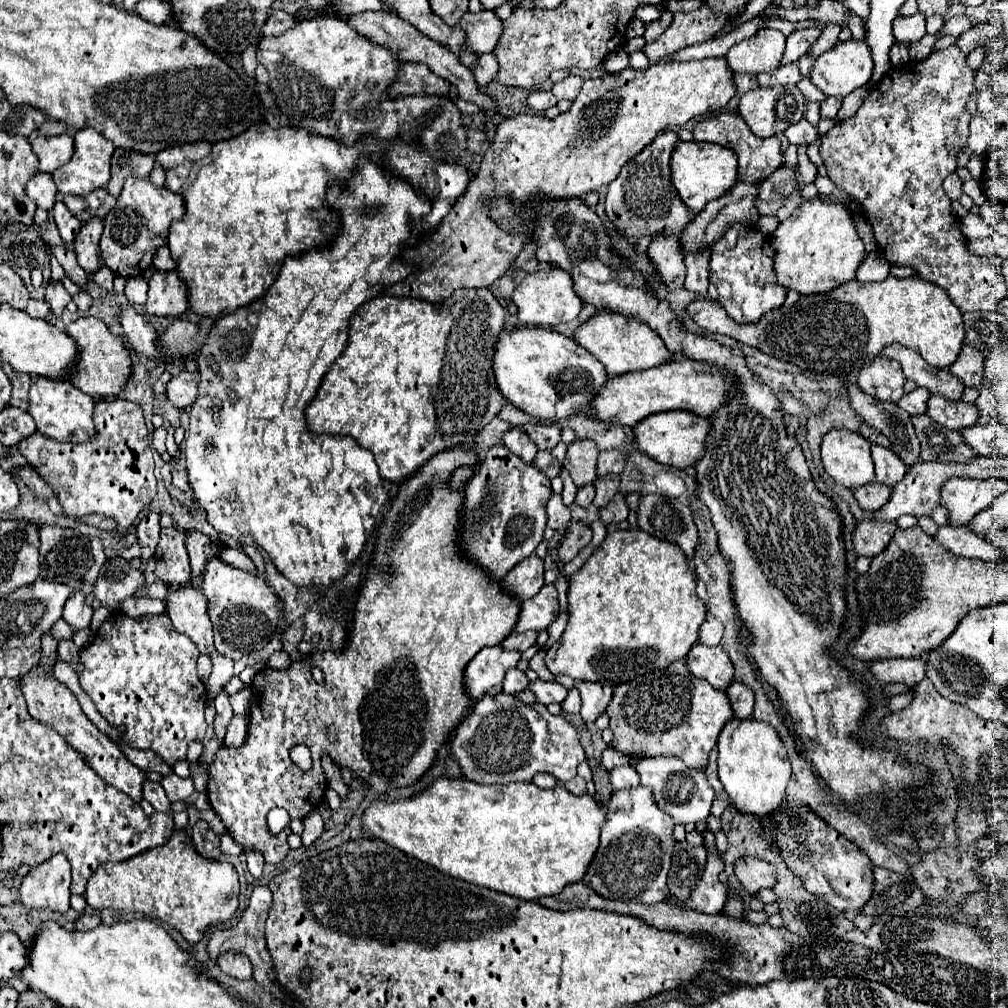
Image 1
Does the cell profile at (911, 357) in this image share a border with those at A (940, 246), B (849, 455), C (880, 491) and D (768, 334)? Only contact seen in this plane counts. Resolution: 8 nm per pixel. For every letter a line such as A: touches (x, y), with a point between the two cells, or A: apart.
A: apart
B: apart
C: apart
D: touches (916, 352)

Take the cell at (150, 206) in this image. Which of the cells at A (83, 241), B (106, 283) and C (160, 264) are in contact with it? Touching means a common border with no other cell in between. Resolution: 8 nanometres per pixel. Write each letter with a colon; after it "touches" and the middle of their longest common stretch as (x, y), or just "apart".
A: touches (98, 242)
B: touches (109, 268)
C: touches (155, 252)

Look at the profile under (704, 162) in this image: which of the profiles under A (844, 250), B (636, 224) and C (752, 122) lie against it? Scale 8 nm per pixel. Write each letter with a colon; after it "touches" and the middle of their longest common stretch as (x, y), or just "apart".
A: apart
B: touches (673, 182)
C: apart

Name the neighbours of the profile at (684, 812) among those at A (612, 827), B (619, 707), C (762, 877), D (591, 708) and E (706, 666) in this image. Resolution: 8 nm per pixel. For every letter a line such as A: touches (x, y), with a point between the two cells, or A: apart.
A: touches (657, 804)
B: touches (677, 757)
C: apart
D: apart
E: apart

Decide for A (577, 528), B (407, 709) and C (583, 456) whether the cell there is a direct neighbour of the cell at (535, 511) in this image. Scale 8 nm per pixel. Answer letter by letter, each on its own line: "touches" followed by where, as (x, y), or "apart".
A: apart
B: touches (457, 544)
C: apart

